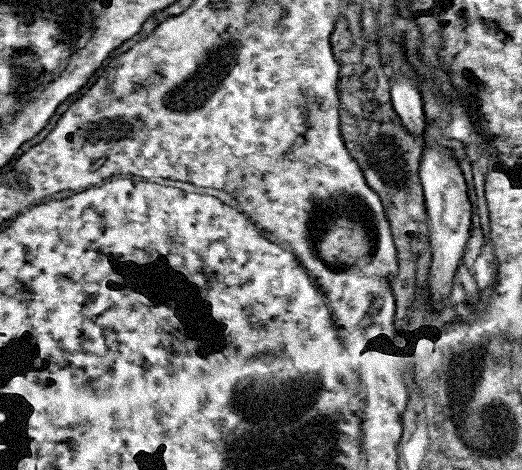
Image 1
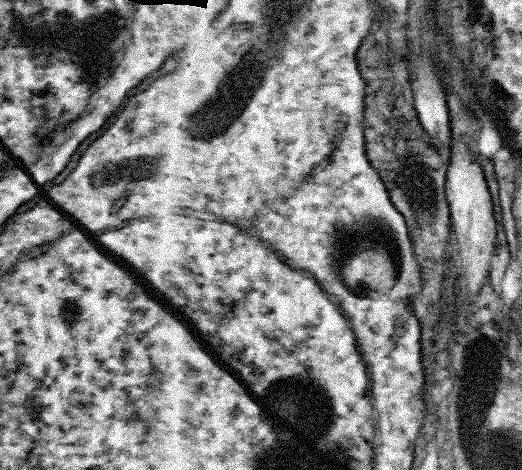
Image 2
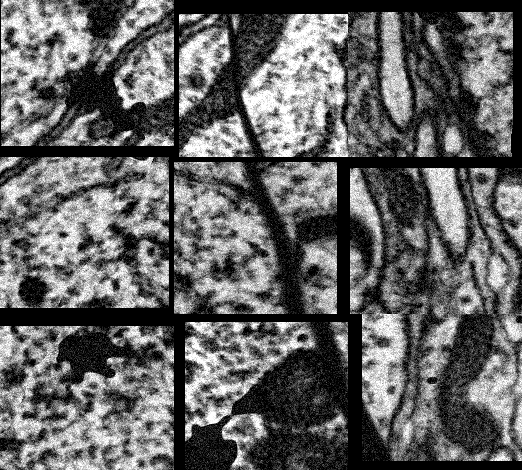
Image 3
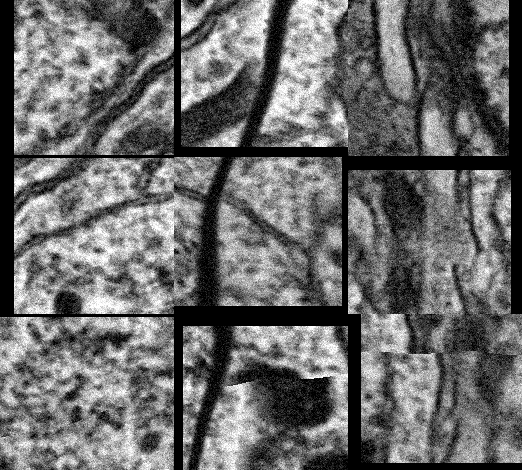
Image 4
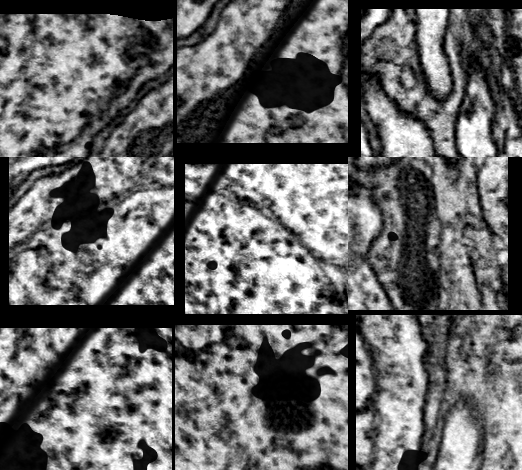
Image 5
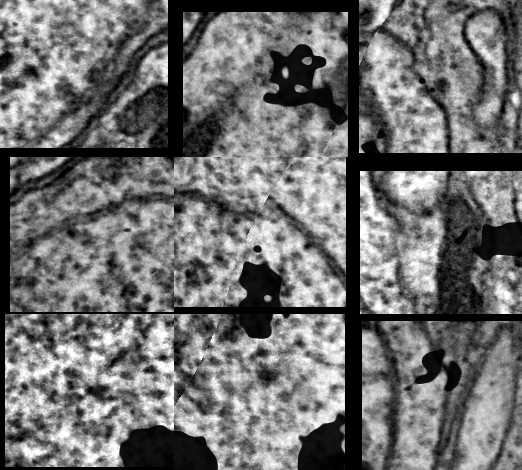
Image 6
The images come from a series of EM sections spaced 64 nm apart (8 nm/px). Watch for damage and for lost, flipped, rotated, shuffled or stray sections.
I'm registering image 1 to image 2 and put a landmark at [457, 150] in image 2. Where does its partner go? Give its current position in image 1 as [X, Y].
[431, 133]

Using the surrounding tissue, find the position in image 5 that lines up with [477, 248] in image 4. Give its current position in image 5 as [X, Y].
[490, 234]

